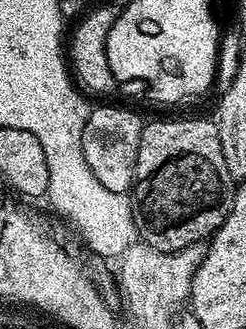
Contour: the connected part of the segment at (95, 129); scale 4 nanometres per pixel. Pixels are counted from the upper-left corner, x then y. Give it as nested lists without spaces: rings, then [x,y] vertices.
[[[95,104],[91,108],[88,123],[84,123],[84,159],[88,159],[92,175],[96,175],[96,179],[100,179],[100,184],[108,187],[108,191],[129,194],[133,190],[143,124],[143,118],[138,118],[132,110],[122,105]]]

